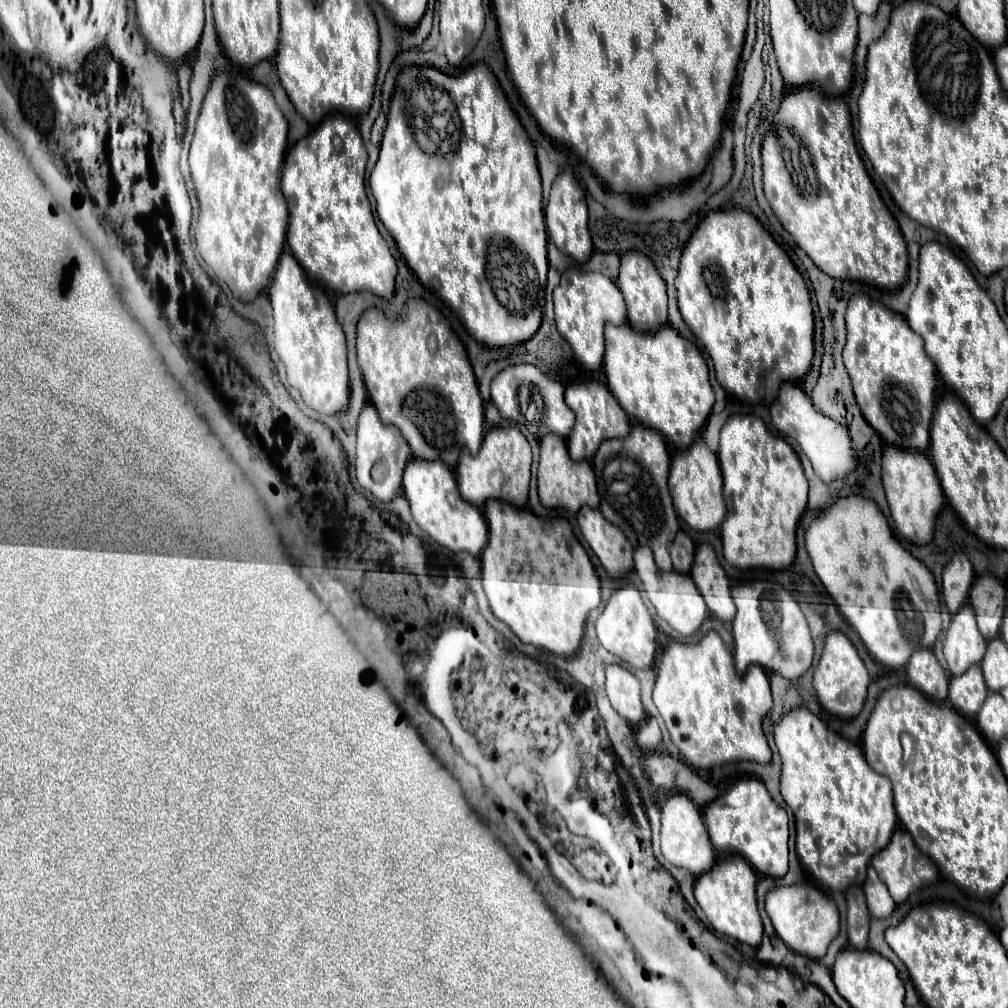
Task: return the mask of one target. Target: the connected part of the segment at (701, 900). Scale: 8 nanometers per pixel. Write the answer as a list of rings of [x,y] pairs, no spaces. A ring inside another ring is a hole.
[[[731,855],[723,861],[717,861],[709,873],[697,877],[697,885],[695,885],[697,903],[705,911],[713,927],[723,935],[729,935],[753,947],[761,943],[761,935],[763,935],[763,925],[755,901],[755,885],[757,885],[757,875],[741,855]]]

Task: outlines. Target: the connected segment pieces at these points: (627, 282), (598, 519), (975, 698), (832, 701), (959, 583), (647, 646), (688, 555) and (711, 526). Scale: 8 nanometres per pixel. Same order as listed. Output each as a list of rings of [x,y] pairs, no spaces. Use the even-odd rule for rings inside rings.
[[[629,251],[621,255],[621,267],[617,285],[625,297],[627,313],[629,313],[629,325],[637,331],[655,331],[663,325],[667,325],[667,293],[665,293],[665,281],[657,273],[655,265],[645,257],[641,251]]]
[[[581,507],[577,521],[585,541],[611,577],[621,577],[633,569],[631,543],[615,525],[601,517],[599,509]]]
[[[971,665],[963,675],[951,677],[949,701],[963,717],[975,717],[987,697],[987,685],[979,665]]]
[[[829,631],[825,637],[821,661],[813,675],[813,687],[817,691],[817,697],[819,697],[819,703],[823,705],[823,709],[827,709],[829,713],[833,713],[837,717],[845,717],[845,719],[855,717],[865,703],[867,685],[869,685],[869,673],[857,653],[857,649],[853,647],[853,643],[841,631]]]
[[[957,549],[949,563],[943,567],[943,599],[951,615],[955,615],[959,607],[967,601],[973,579],[975,571],[969,557],[961,549]]]
[[[627,585],[623,589],[613,591],[613,595],[609,597],[609,601],[605,605],[605,611],[599,615],[599,619],[595,623],[595,629],[597,629],[597,637],[599,637],[601,645],[609,653],[621,657],[631,667],[639,667],[639,669],[651,667],[651,663],[655,659],[655,647],[657,647],[657,643],[655,643],[657,629],[655,629],[655,623],[647,611],[637,587]]]
[[[679,531],[673,547],[671,547],[671,557],[673,557],[673,569],[677,573],[689,573],[691,563],[693,563],[693,553],[695,553],[695,545],[691,541],[691,537],[685,531]]]
[[[697,439],[685,451],[675,453],[669,471],[669,489],[673,495],[675,511],[695,531],[715,531],[725,517],[723,501],[723,479],[717,465],[717,455],[709,449],[703,439]]]

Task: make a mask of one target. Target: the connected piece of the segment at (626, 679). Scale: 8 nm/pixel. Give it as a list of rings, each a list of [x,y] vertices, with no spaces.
[[[621,665],[605,667],[605,677],[607,677],[607,697],[613,709],[621,717],[625,717],[625,721],[629,721],[631,725],[643,721],[645,711],[639,697],[641,691],[639,691],[637,677]]]

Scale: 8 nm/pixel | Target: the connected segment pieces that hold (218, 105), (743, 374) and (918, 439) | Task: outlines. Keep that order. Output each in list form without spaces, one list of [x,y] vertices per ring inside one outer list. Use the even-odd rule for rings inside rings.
[[[227,71],[213,75],[189,151],[201,207],[195,239],[205,263],[235,297],[245,301],[253,301],[269,285],[285,243],[289,217],[279,179],[287,133],[289,123],[265,85]]]
[[[709,211],[683,249],[675,287],[683,321],[705,345],[725,391],[747,403],[771,403],[779,383],[807,373],[813,359],[809,291],[787,253],[749,211]]]
[[[853,295],[847,305],[847,343],[843,361],[863,417],[891,445],[925,451],[933,413],[935,365],[925,353],[921,337],[909,329],[903,315],[867,295]]]

